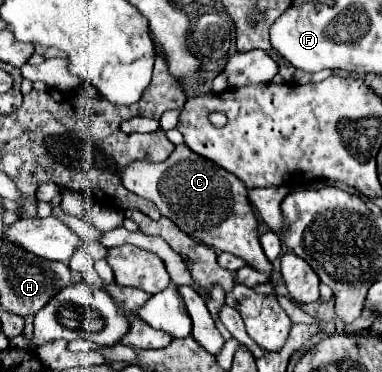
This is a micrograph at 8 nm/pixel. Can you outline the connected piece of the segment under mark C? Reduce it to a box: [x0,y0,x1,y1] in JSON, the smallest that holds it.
[122,145,272,273]

